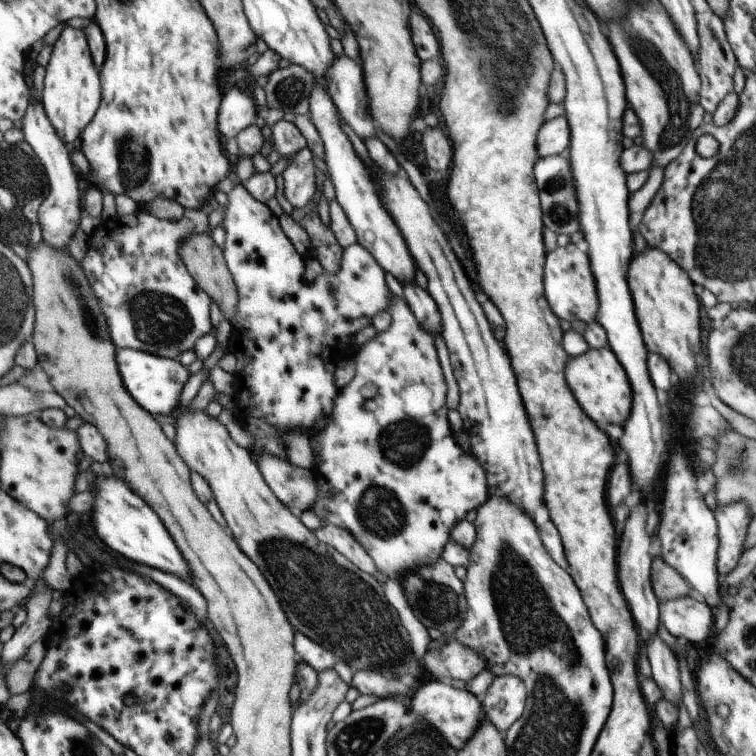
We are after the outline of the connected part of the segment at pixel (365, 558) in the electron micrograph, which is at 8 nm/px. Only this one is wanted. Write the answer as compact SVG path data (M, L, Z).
M322 523L322 525L317 528L317 530L313 530L313 532L316 533L316 537L319 538L320 541L329 544L329 546L335 549L336 552L339 552L341 556L347 557L361 572L373 575L376 571L367 552L365 552L347 530L337 528L337 526L331 526L331 524Z

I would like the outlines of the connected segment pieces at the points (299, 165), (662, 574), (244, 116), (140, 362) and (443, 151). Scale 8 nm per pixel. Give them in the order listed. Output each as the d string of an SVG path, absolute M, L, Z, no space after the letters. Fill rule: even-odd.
M304 147L299 150L288 164L283 177L283 196L293 208L306 207L315 194L314 166L312 153Z
M659 556L651 558L650 568L649 582L651 582L651 592L661 602L684 598L692 594L691 586L683 578L679 578L679 574L673 568L669 568Z
M237 88L229 90L225 100L221 100L221 120L217 120L217 124L221 124L221 136L235 138L235 134L245 126L254 125L256 107L253 106L253 100Z
M116 347L116 364L119 366L120 377L123 378L124 388L141 409L151 414L167 416L177 405L177 398L185 380L189 378L185 367L177 362L140 349Z
M425 128L421 134L421 144L425 152L428 173L443 172L451 164L451 148L445 134L439 128Z

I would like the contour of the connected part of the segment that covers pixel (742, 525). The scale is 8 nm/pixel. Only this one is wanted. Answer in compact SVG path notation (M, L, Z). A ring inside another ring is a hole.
M743 501L717 506L713 513L719 530L716 570L725 575L736 568L744 553L745 536L748 535L748 527L752 523L752 514Z

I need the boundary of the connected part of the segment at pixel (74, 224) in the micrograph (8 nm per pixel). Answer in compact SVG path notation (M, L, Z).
M33 98L29 106L28 112L25 114L23 123L23 131L25 141L35 150L35 154L39 156L39 160L43 162L43 166L48 174L51 191L48 198L43 202L39 209L39 224L44 240L49 242L49 246L53 248L61 248L65 250L69 246L69 242L75 238L75 232L79 230L84 212L81 203L81 194L79 194L79 176L73 168L71 156L65 148L65 144L59 139L59 136L45 112L45 106L39 98Z

